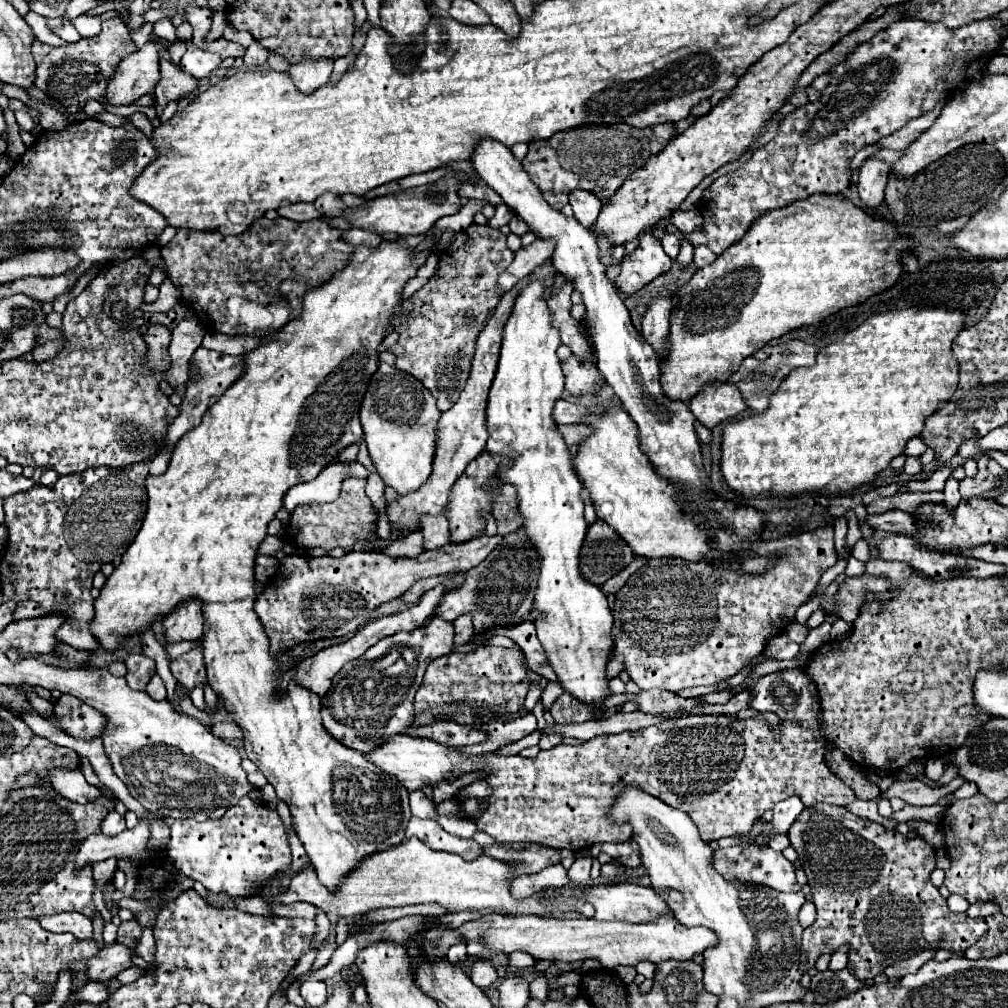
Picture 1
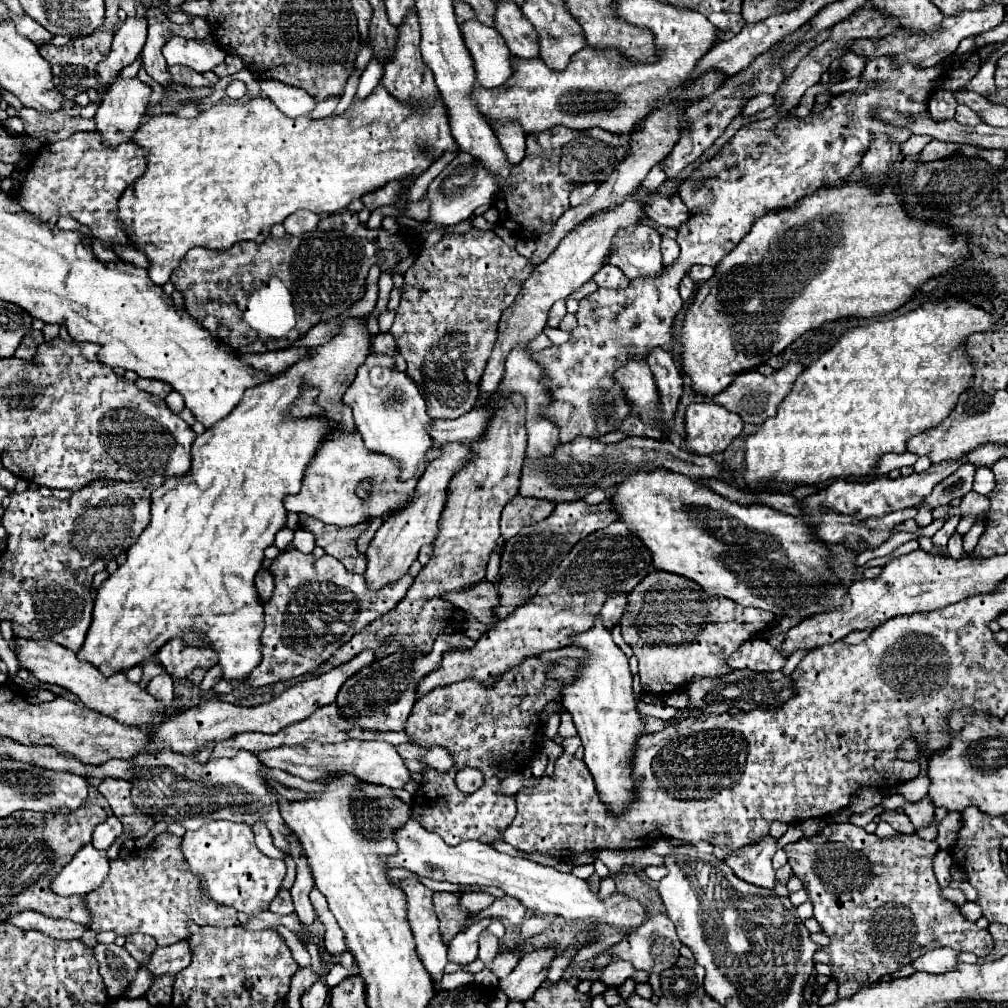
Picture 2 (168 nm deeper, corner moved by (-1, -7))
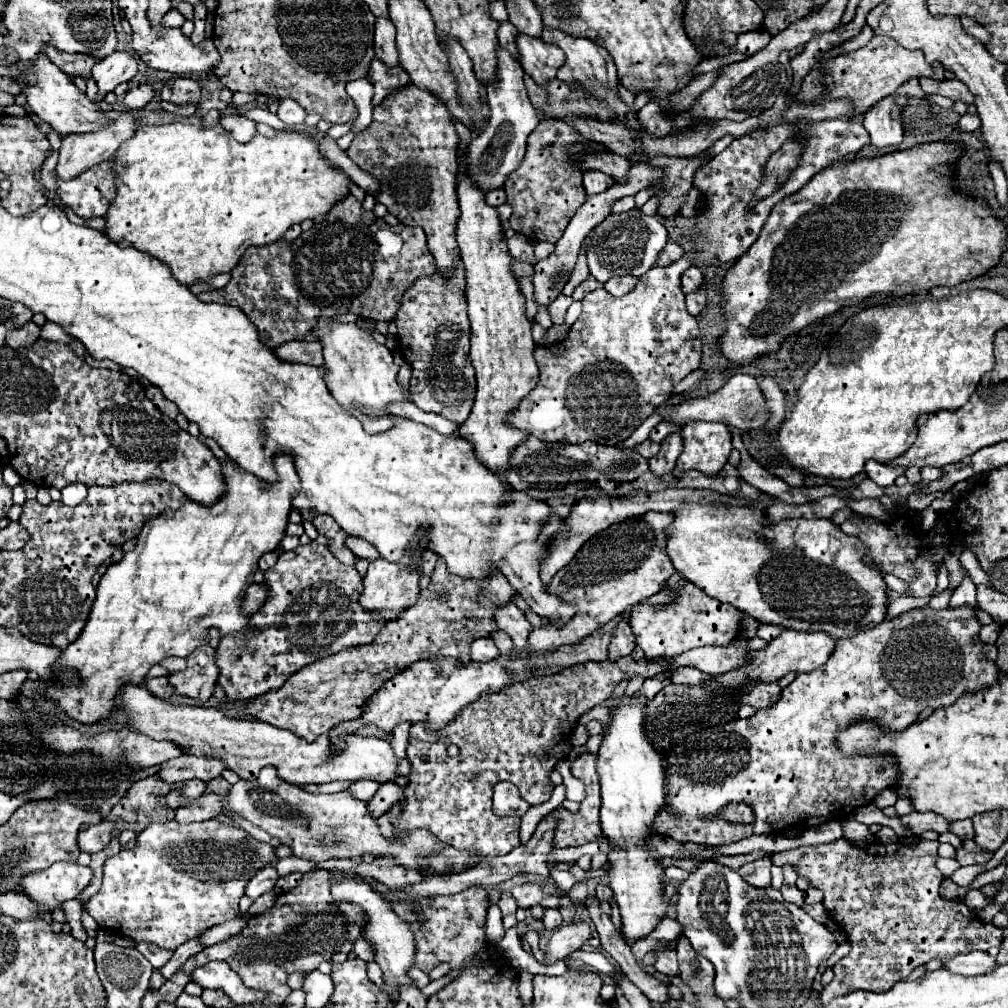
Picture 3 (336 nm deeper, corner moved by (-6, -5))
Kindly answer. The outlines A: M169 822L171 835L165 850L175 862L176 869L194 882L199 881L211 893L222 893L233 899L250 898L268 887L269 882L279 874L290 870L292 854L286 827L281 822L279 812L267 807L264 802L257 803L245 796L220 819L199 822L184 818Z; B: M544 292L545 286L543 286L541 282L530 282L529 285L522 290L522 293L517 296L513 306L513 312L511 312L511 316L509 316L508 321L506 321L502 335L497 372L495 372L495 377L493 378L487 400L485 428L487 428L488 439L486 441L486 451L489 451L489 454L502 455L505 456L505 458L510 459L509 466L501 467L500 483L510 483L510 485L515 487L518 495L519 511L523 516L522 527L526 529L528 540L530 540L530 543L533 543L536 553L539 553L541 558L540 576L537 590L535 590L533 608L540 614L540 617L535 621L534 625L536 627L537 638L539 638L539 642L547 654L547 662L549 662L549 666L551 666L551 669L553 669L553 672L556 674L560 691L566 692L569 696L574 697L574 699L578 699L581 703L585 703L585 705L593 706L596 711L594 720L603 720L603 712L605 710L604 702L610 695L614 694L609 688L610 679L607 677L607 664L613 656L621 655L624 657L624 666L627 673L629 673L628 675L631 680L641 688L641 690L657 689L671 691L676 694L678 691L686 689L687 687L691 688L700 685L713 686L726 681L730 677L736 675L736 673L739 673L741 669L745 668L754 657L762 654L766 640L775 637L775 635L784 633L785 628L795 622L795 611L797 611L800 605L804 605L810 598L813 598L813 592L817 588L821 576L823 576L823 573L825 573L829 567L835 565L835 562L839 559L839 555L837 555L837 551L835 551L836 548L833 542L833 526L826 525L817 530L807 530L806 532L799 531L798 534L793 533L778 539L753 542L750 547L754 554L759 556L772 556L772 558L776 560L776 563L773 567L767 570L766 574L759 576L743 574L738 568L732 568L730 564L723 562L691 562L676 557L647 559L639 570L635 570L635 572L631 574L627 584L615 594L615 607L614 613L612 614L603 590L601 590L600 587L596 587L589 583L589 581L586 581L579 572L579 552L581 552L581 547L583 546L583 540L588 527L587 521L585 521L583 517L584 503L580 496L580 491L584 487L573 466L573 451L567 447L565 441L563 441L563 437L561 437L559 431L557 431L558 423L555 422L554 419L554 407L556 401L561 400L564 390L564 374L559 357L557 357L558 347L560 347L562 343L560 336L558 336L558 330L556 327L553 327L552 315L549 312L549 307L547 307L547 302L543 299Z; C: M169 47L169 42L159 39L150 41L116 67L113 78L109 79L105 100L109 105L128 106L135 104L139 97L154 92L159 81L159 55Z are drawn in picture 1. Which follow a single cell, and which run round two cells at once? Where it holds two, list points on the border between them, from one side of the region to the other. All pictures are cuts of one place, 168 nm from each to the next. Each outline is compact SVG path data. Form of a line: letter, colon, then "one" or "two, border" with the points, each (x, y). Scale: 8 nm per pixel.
A: one
B: two, border (613, 613), (610, 631), (613, 641), (612, 656)
C: one

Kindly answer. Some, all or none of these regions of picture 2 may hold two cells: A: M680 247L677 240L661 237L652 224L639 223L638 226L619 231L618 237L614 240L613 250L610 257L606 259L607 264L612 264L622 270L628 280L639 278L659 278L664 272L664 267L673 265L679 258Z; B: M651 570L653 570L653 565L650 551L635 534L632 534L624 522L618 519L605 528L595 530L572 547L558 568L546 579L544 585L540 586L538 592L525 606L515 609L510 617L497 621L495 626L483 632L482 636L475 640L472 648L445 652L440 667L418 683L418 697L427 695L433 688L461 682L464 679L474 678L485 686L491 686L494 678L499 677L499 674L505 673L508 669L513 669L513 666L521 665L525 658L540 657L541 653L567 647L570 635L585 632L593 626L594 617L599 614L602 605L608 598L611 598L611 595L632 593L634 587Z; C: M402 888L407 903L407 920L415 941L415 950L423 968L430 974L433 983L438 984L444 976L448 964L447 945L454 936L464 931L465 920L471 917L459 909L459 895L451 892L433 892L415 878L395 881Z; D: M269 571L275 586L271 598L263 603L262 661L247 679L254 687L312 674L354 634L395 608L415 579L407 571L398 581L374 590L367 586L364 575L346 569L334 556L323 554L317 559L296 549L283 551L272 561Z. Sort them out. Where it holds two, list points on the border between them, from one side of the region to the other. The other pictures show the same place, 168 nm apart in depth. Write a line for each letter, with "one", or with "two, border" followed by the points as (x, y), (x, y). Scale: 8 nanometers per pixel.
A: two, border (661, 237), (660, 252), (664, 266)
B: one
C: two, border (433, 892), (432, 907), (438, 921), (439, 934), (446, 945)
D: one

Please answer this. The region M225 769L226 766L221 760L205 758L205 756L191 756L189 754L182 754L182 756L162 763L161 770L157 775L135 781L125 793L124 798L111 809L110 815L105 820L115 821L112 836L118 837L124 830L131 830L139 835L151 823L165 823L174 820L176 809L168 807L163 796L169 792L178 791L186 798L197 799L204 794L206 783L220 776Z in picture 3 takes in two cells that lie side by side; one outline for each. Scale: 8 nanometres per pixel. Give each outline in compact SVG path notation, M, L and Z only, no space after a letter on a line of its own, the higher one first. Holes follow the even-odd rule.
M182 754L182 756L162 763L157 775L170 783L186 782L194 778L208 783L213 778L220 776L225 769L226 766L221 760Z
M159 775L148 776L133 783L132 787L125 793L124 798L111 809L110 815L105 820L115 821L113 837L118 837L124 830L131 830L139 835L151 823L165 823L174 820L176 809L168 807L163 798L167 793L178 791L186 798L197 799L204 794L205 790L206 782L198 778L186 782L170 783L159 778Z

